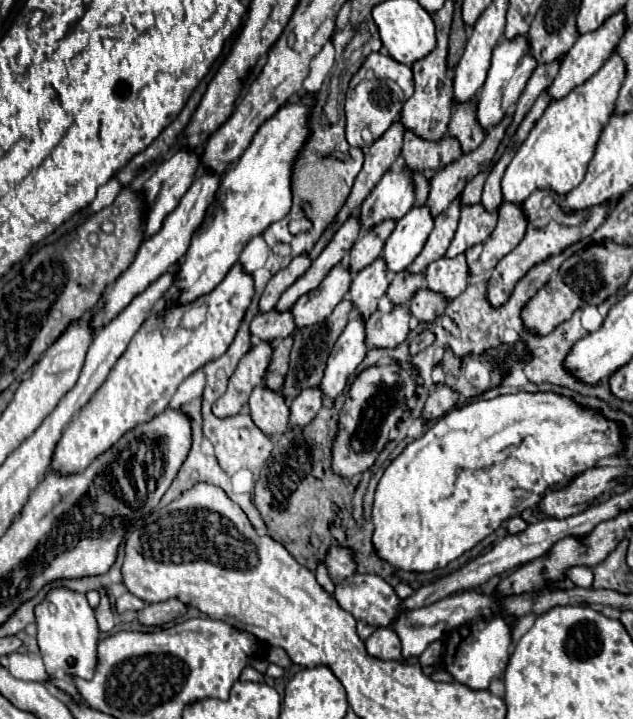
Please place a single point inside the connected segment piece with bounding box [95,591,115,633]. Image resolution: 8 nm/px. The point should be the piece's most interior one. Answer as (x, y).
(106, 619)

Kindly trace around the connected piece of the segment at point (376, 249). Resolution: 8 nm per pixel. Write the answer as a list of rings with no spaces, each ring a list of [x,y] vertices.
[[[385,221],[377,227],[373,227],[373,231],[367,231],[357,237],[357,241],[349,253],[349,271],[351,273],[357,273],[357,271],[369,267],[381,255],[383,245],[385,245],[387,237],[391,235],[393,227],[395,227],[395,221]]]

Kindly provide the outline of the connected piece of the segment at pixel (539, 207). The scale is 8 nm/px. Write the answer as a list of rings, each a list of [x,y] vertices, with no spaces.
[[[535,191],[533,195],[529,195],[525,203],[521,203],[521,211],[527,217],[527,233],[523,241],[509,255],[505,255],[493,269],[493,275],[487,283],[487,301],[491,303],[491,307],[501,307],[513,293],[519,279],[523,279],[529,269],[533,269],[535,265],[543,263],[553,255],[563,253],[569,245],[575,245],[581,239],[589,237],[607,217],[605,205],[567,215],[559,209],[559,195],[553,195],[553,191]]]

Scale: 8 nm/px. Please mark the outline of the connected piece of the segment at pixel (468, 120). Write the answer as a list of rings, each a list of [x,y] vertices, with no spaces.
[[[463,103],[453,109],[447,137],[455,137],[463,153],[471,153],[479,147],[485,133],[481,131],[481,127],[477,127],[477,119],[473,119],[473,103]]]

